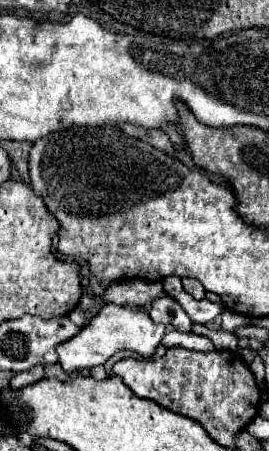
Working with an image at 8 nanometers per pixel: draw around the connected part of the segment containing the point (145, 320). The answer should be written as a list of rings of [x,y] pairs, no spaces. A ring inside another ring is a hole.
[[[105,304],[101,312],[87,326],[83,326],[79,334],[75,334],[75,338],[69,338],[67,342],[61,342],[57,346],[59,364],[65,372],[73,374],[83,368],[105,364],[119,350],[133,350],[141,356],[151,356],[153,350],[159,346],[163,334],[165,334],[165,326],[155,326],[145,308]]]

